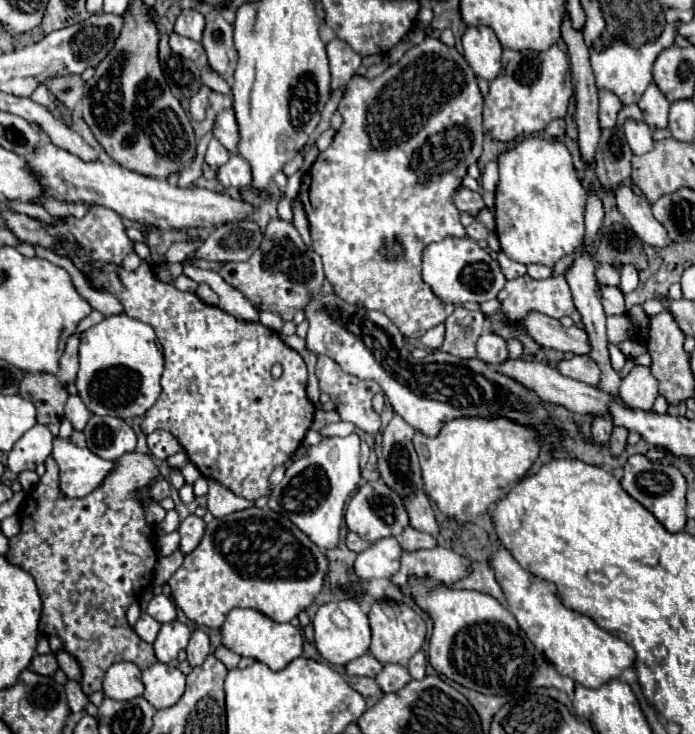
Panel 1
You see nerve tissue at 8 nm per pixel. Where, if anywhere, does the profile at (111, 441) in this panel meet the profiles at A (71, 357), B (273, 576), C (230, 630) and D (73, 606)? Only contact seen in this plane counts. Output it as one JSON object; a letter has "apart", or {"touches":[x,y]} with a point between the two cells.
{"A":"apart","B":"apart","C":"apart","D":{"touches":[124,453]}}

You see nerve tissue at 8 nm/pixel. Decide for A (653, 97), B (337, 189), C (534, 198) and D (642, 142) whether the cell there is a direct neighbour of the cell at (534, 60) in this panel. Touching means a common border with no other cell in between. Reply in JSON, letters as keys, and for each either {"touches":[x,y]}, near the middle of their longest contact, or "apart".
{"A":"apart","B":{"touches":[482,116]},"C":{"touches":[523,136]},"D":"apart"}

